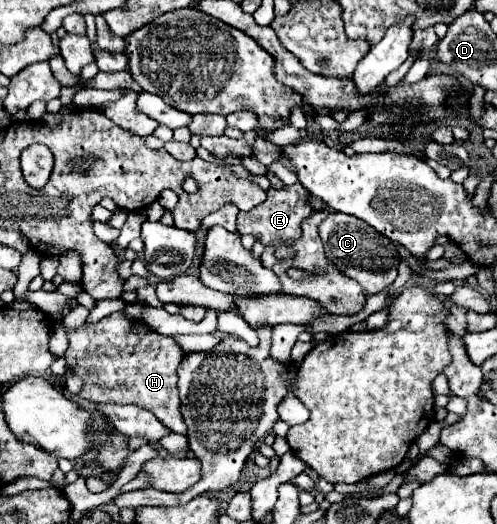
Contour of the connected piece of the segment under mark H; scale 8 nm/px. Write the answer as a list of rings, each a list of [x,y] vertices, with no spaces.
[[[114,312],[106,318],[102,318],[98,324],[92,326],[80,326],[74,332],[68,332],[70,338],[70,348],[66,350],[64,358],[82,380],[84,388],[80,392],[82,398],[90,402],[136,402],[140,408],[150,410],[170,432],[176,434],[186,434],[186,424],[180,414],[180,400],[178,400],[178,366],[184,358],[184,350],[174,342],[170,336],[156,334],[152,330],[144,330],[148,326],[142,326],[138,322],[130,322],[124,312]]]

